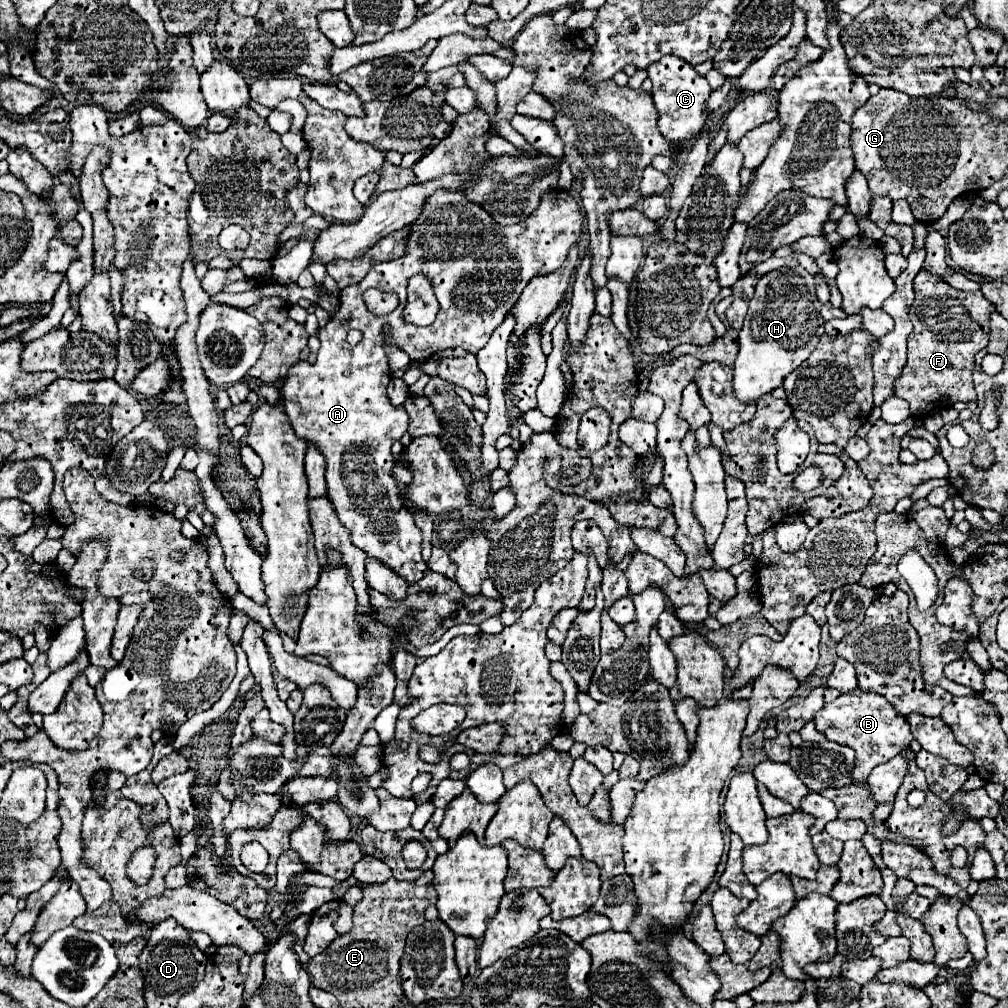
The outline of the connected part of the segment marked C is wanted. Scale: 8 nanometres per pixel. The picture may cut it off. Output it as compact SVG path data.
M663 56L655 64L651 64L647 72L653 82L651 96L655 108L659 110L659 124L657 124L659 132L671 142L673 148L679 148L679 152L683 152L695 140L695 136L699 136L705 120L709 118L709 108L707 108L707 100L711 94L709 82L707 78L699 76L691 64L675 56Z

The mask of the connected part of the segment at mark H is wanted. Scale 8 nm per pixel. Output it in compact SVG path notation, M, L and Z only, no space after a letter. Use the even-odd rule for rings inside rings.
M803 266L779 268L759 280L739 332L739 354L733 366L733 388L739 402L757 404L765 394L783 386L785 376L809 358L825 332L819 308L821 302L815 296L813 276Z

